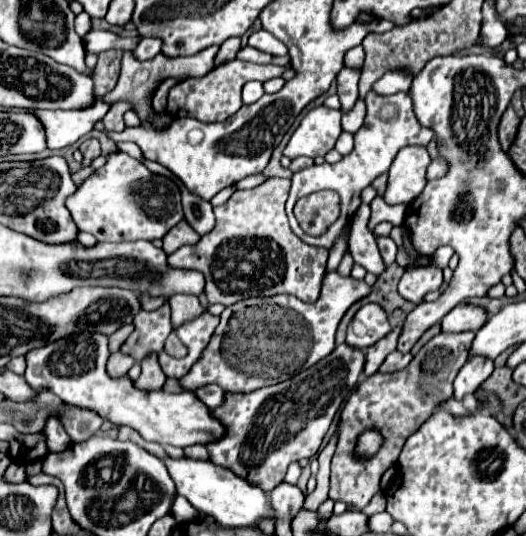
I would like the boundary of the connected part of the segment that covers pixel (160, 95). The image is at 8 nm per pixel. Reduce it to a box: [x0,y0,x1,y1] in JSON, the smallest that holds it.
[153,76,189,113]

